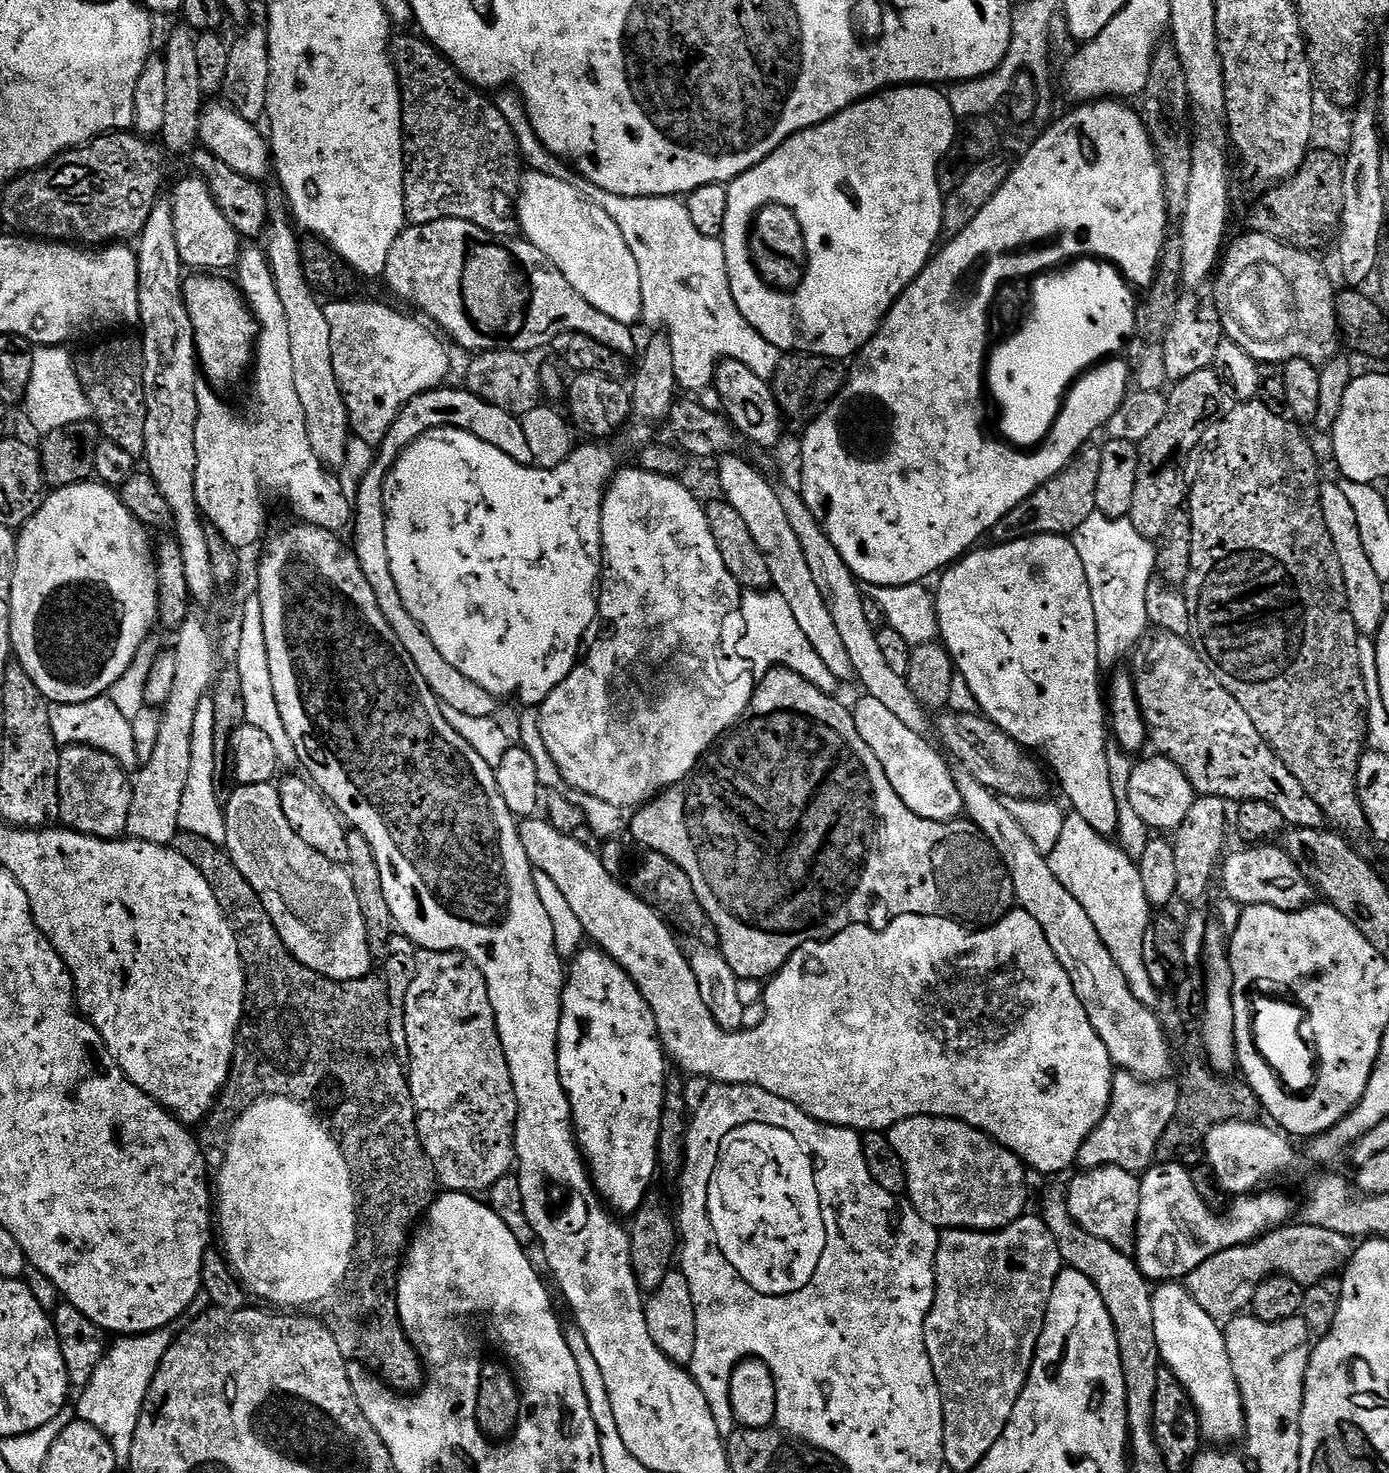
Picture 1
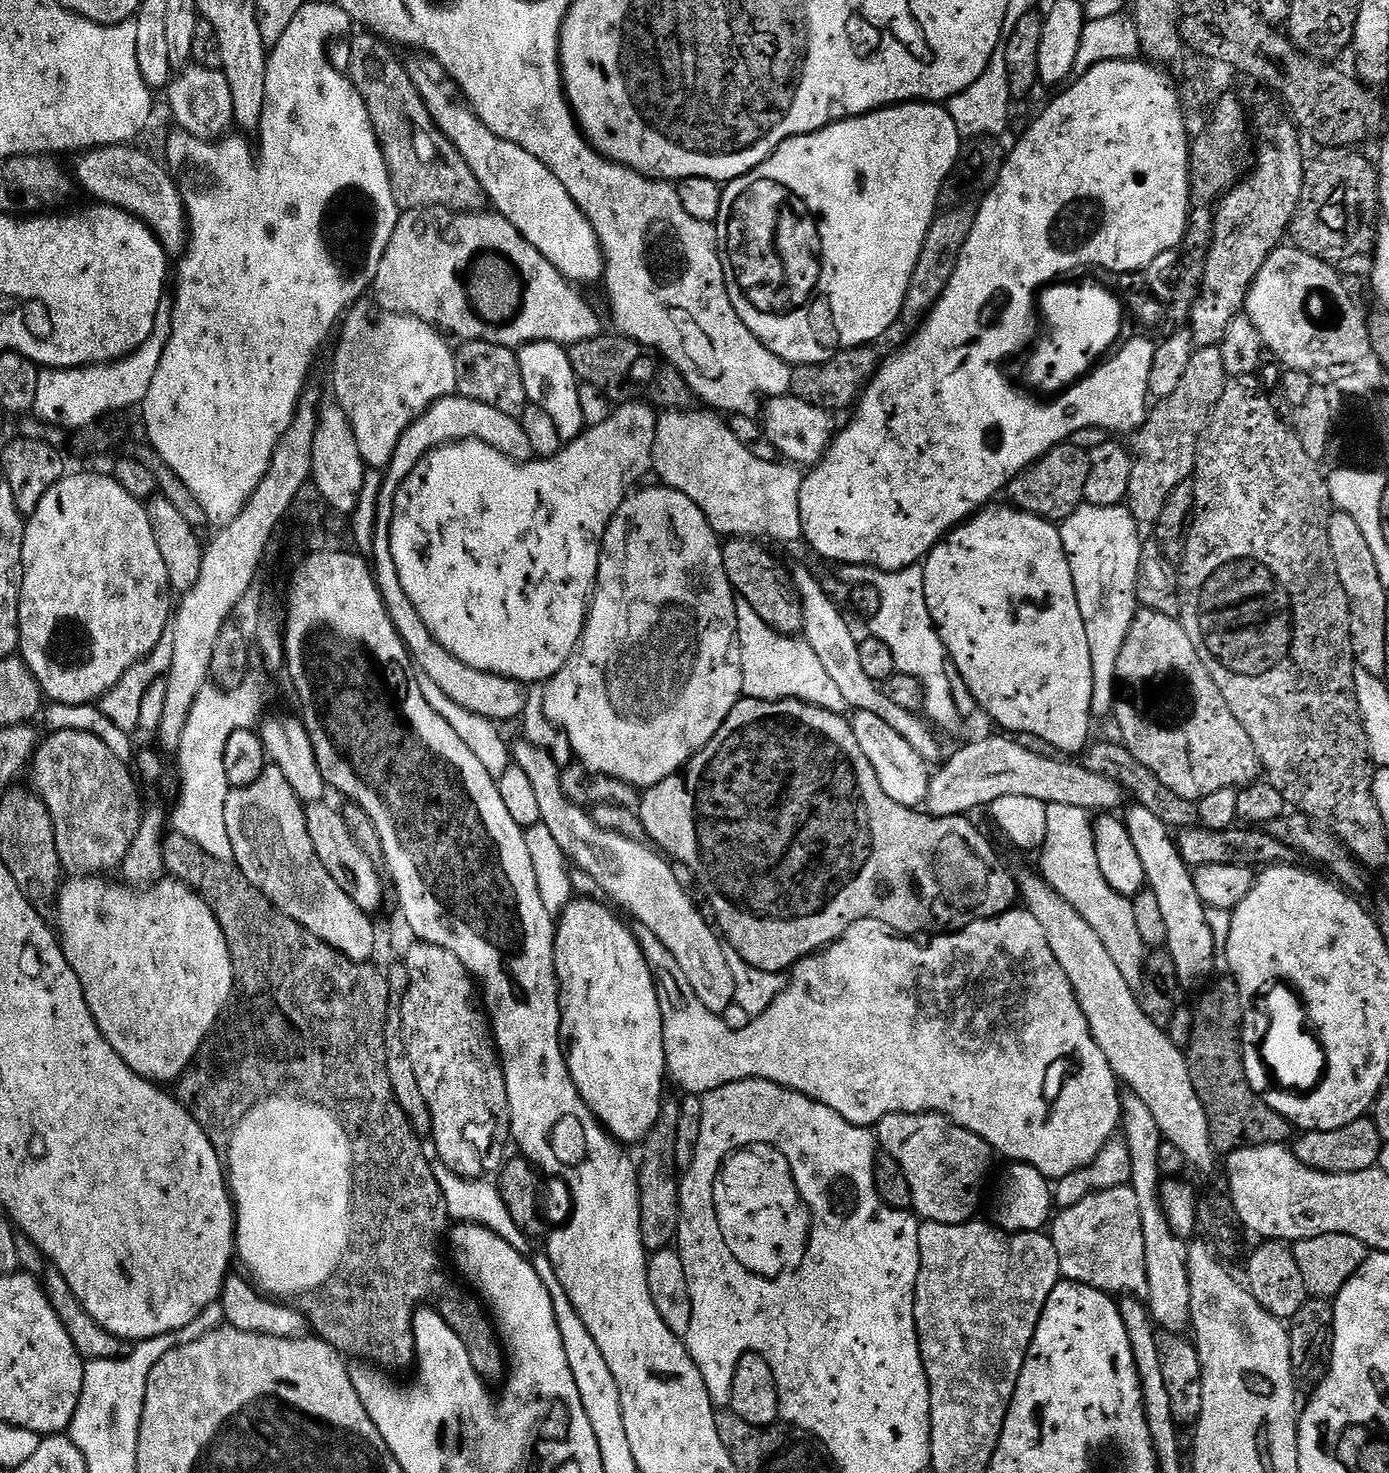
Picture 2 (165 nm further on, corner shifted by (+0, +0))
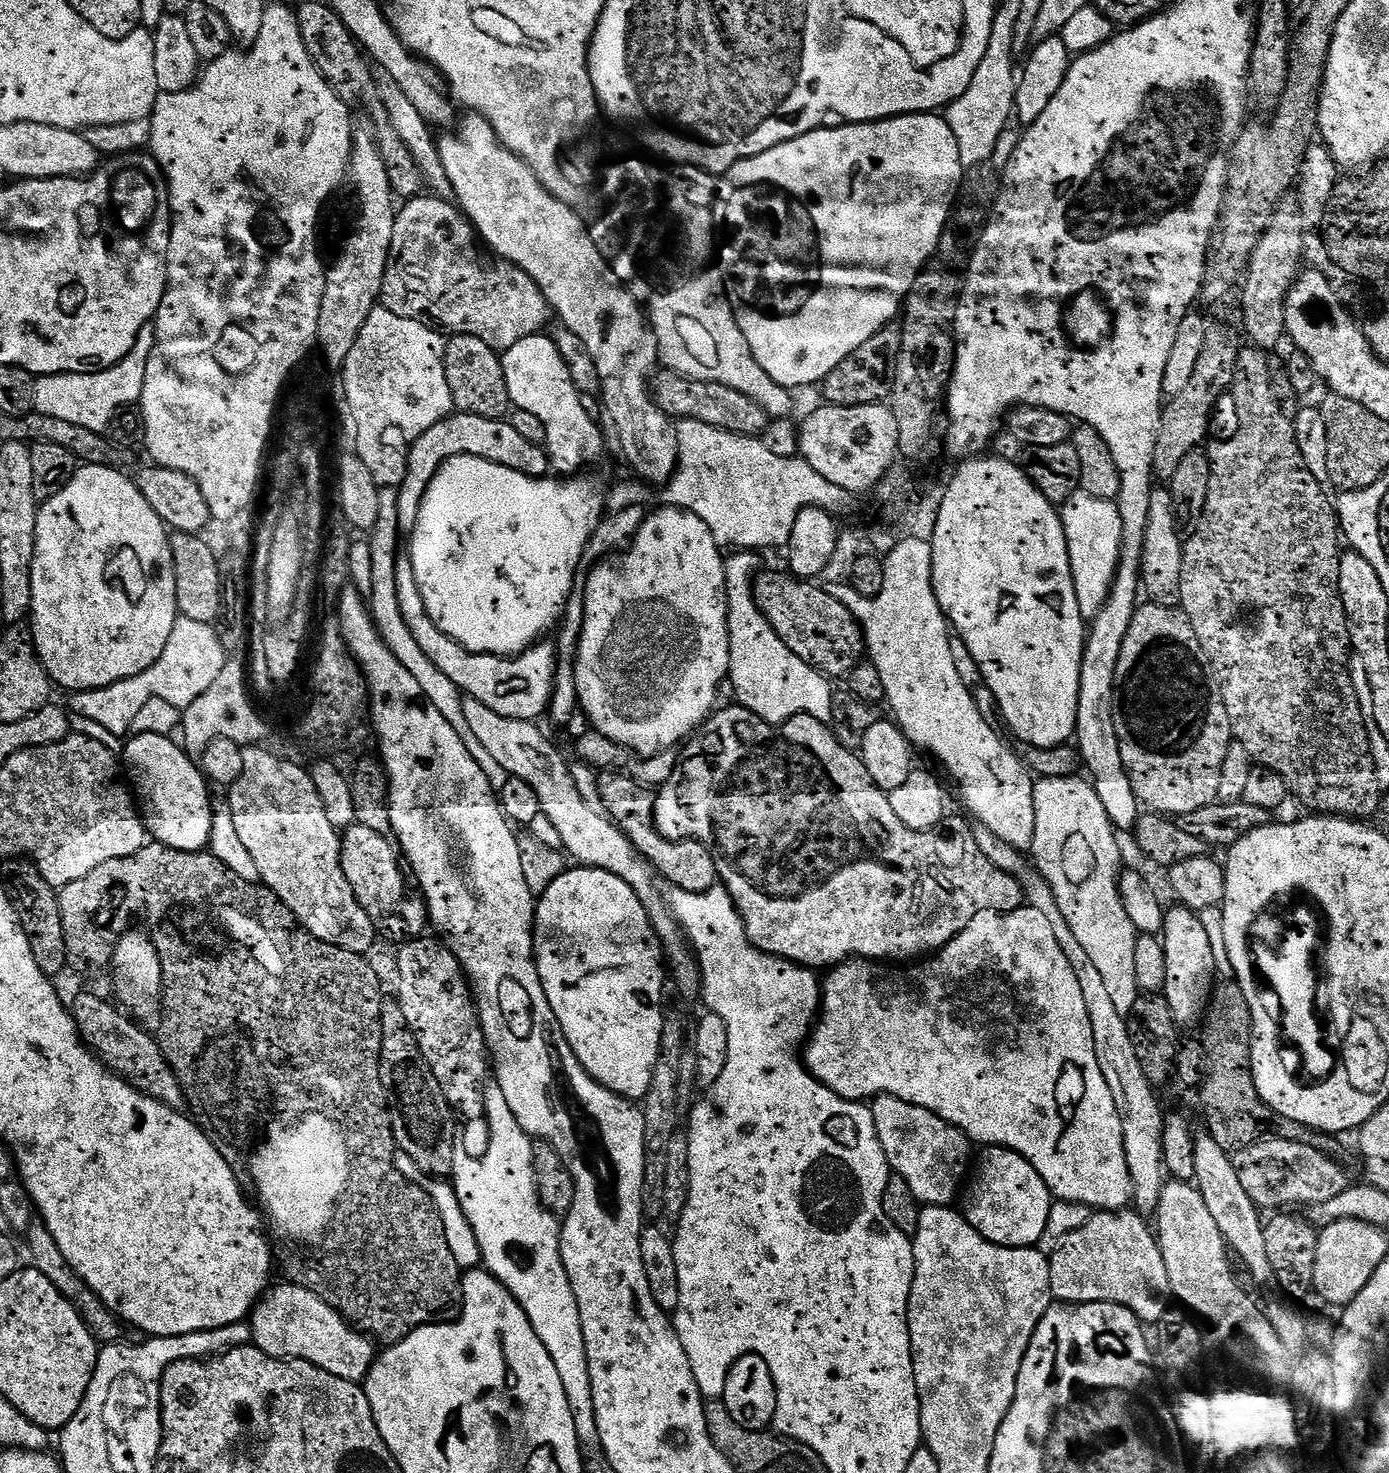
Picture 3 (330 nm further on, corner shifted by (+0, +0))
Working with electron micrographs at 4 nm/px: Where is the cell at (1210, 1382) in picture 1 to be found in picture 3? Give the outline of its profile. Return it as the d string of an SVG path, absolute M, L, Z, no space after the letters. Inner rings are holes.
M975 823L972 833L978 842L978 850L998 866L1006 874L1010 874L1022 886L1027 907L1039 910L1054 930L1054 938L1058 938L1058 946L1062 946L1062 954L1066 954L1070 966L1074 966L1074 975L1078 978L1078 987L1082 990L1082 998L1086 1001L1086 1010L1090 1014L1090 1030L1094 1030L1094 1054L1098 1054L1098 1066L1102 1066L1102 1078L1106 1078L1106 1086L1110 1086L1110 1094L1114 1094L1114 1106L1118 1110L1118 1118L1122 1118L1122 1142L1126 1146L1126 1166L1130 1166L1130 1182L1135 1211L1141 1214L1155 1213L1160 1202L1160 1192L1166 1183L1166 1171L1163 1160L1163 1132L1165 1109L1160 1109L1160 1100L1156 1097L1157 1089L1146 1078L1142 1070L1142 1062L1138 1062L1138 1053L1134 1050L1134 1042L1130 1038L1128 1021L1118 1014L1110 993L1102 979L1102 973L1094 966L1094 961L1086 954L1078 938L1066 926L1066 918L1062 918L1062 910L1058 910L1058 902L1054 898L1054 890L1046 882L1046 878L1036 871L1029 857L1023 851L1006 842L1002 842L986 825Z

